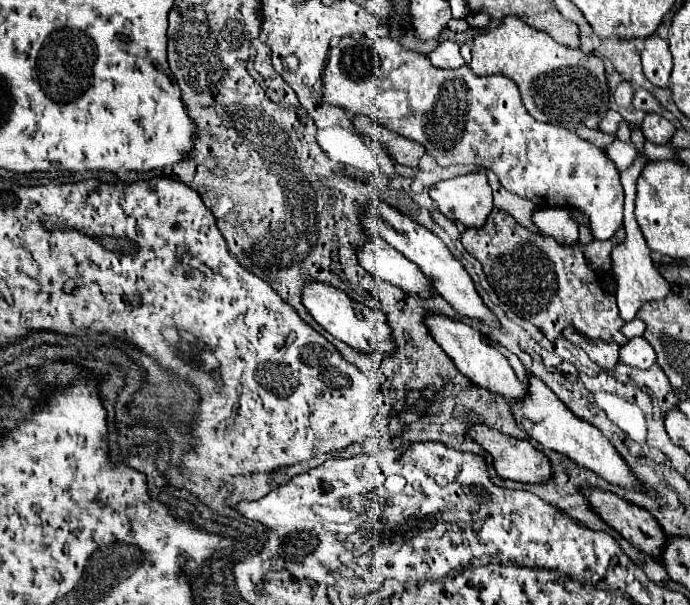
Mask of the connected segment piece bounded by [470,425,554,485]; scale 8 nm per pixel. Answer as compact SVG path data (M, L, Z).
M484 425L470 429L470 435L478 445L482 445L494 457L494 469L502 479L510 479L510 481L518 481L518 483L536 483L536 485L552 481L554 469L550 469L552 467L550 459L542 451L534 449L530 445L530 441L514 439L510 435L504 435L496 429L490 429L490 427L484 427Z

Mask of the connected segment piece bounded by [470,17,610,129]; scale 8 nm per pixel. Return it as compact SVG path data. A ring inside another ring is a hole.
M506 17L502 19L502 23L494 29L488 29L484 35L478 35L472 43L472 61L470 61L470 69L476 75L506 75L510 77L522 95L522 103L526 107L526 111L542 123L552 123L558 127L568 127L568 129L578 129L582 125L594 129L600 127L602 115L608 109L608 101L610 101L610 87L606 83L604 77L604 63L600 57L596 55L584 55L580 49L572 49L572 47L564 47L560 43L556 43L546 31L538 31L530 25L526 25L522 19L518 17Z

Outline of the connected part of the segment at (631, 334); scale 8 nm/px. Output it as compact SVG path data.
M634 319L632 323L626 323L626 325L622 327L622 333L624 333L628 339L642 337L644 331L646 331L646 325L644 325L644 321L638 321L638 319Z

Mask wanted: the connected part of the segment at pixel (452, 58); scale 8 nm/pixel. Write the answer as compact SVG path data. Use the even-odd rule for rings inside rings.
M440 41L438 47L428 55L432 65L436 67L460 67L464 59L460 55L460 47L454 41Z

